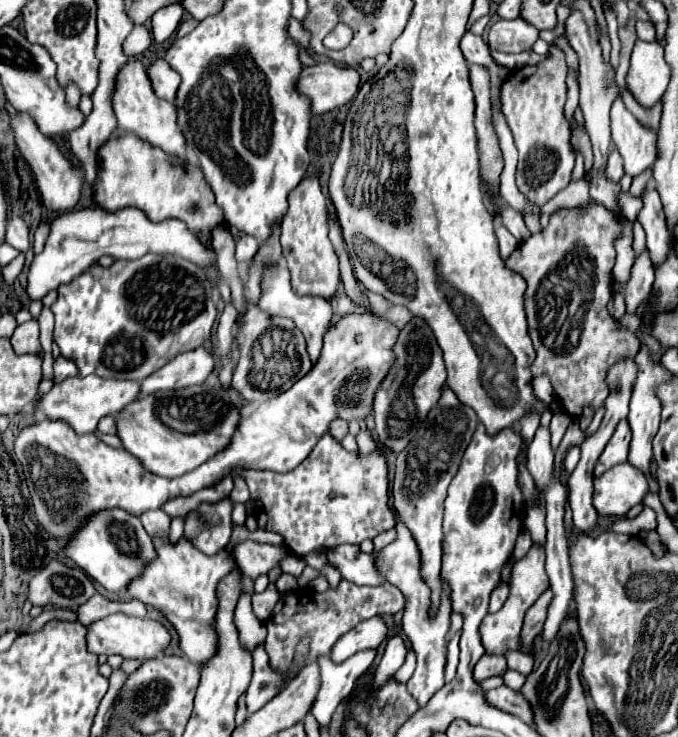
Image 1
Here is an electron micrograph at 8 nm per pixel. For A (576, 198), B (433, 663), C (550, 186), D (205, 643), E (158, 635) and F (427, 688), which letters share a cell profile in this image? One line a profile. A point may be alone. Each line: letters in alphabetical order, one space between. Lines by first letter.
A
B F
C
D
E

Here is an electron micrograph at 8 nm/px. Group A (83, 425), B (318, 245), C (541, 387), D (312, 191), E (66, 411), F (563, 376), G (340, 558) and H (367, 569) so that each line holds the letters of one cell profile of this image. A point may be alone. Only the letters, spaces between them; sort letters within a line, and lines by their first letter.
A E
B D
C
F
G H

